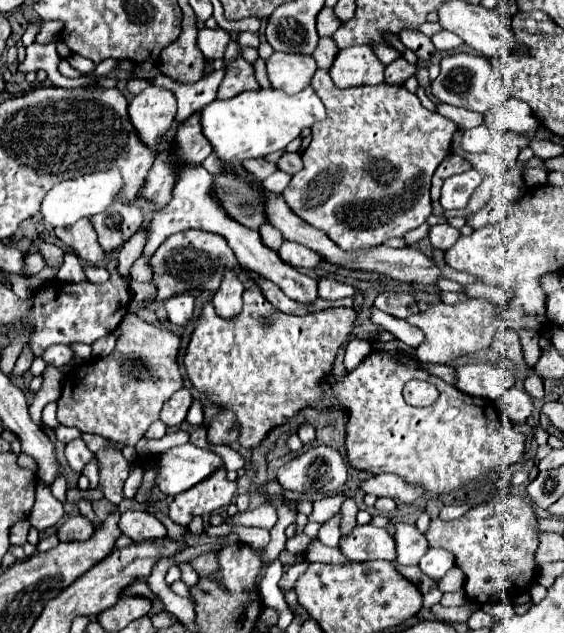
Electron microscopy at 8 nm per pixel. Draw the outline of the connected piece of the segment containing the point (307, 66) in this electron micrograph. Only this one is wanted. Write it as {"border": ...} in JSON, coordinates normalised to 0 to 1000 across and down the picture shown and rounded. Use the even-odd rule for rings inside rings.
{"border":[[[484,84],[473,93],[473,115],[484,141],[502,141],[509,150],[523,150],[548,137],[559,112],[562,100],[551,87]]]}

